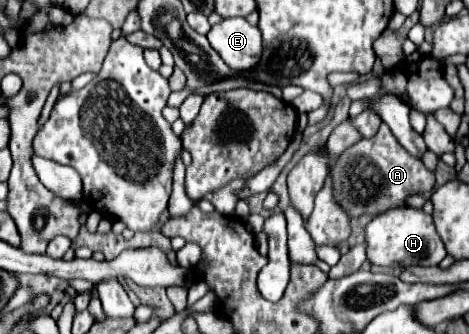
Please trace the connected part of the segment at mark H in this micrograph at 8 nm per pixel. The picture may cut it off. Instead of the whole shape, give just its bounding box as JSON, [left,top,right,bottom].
[366,208,446,266]

